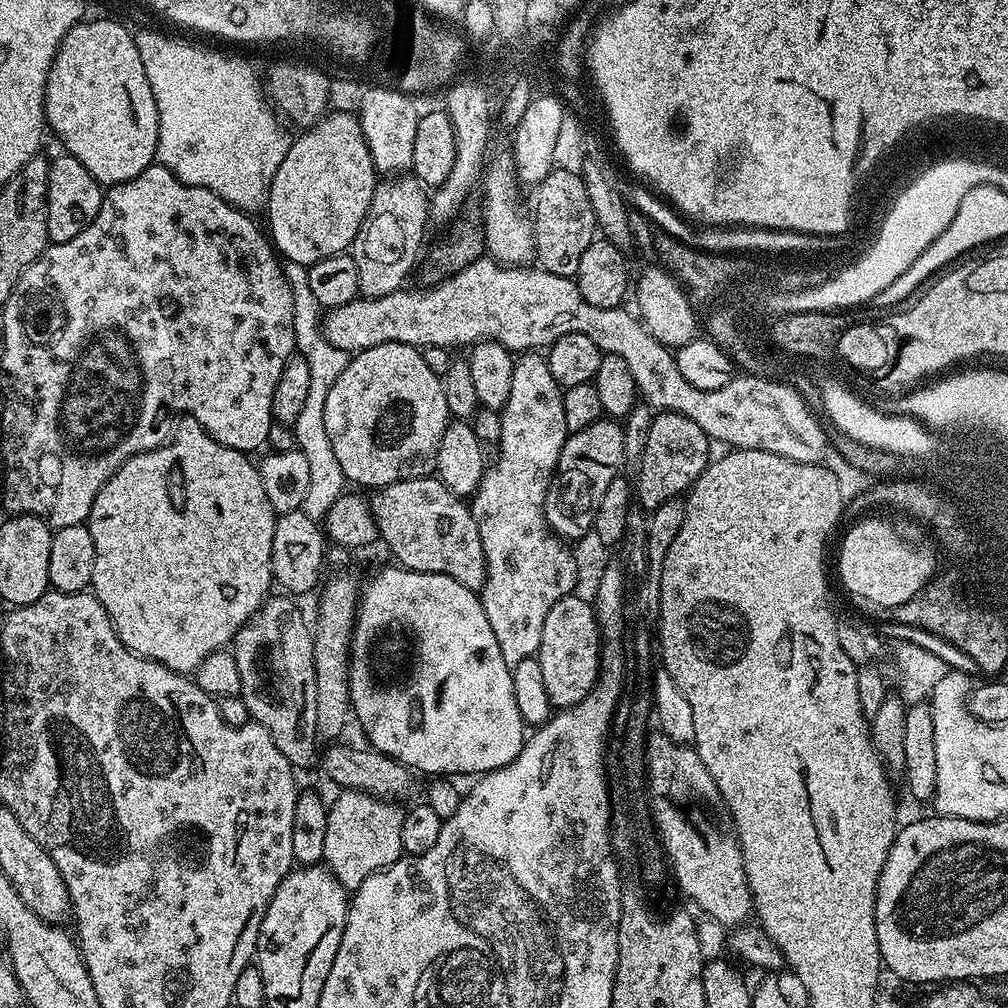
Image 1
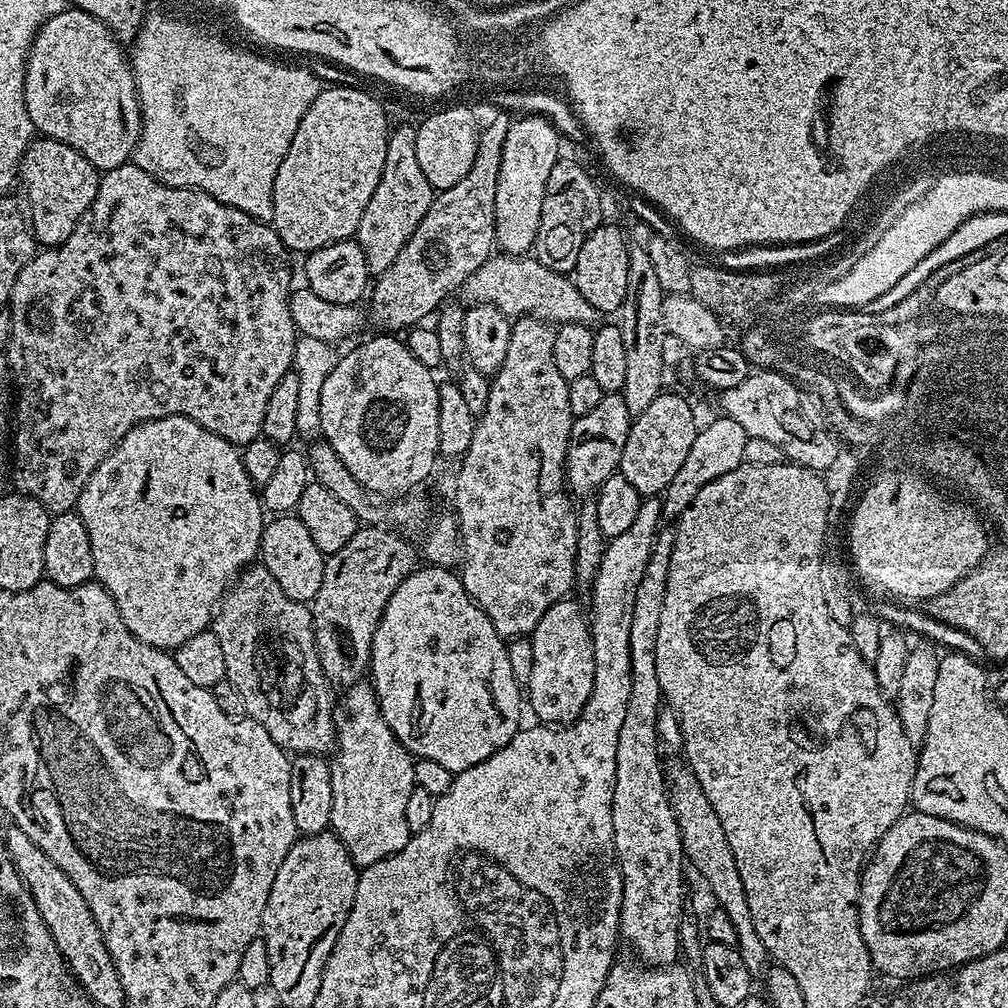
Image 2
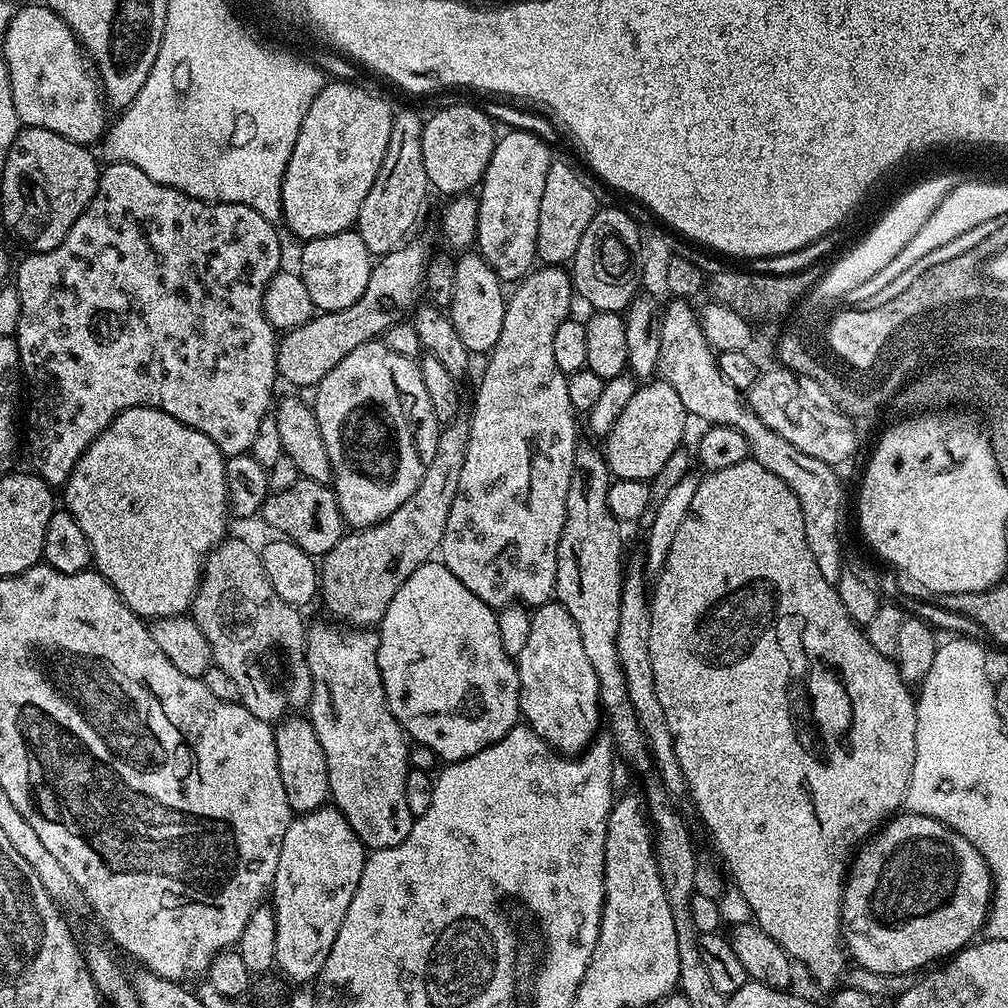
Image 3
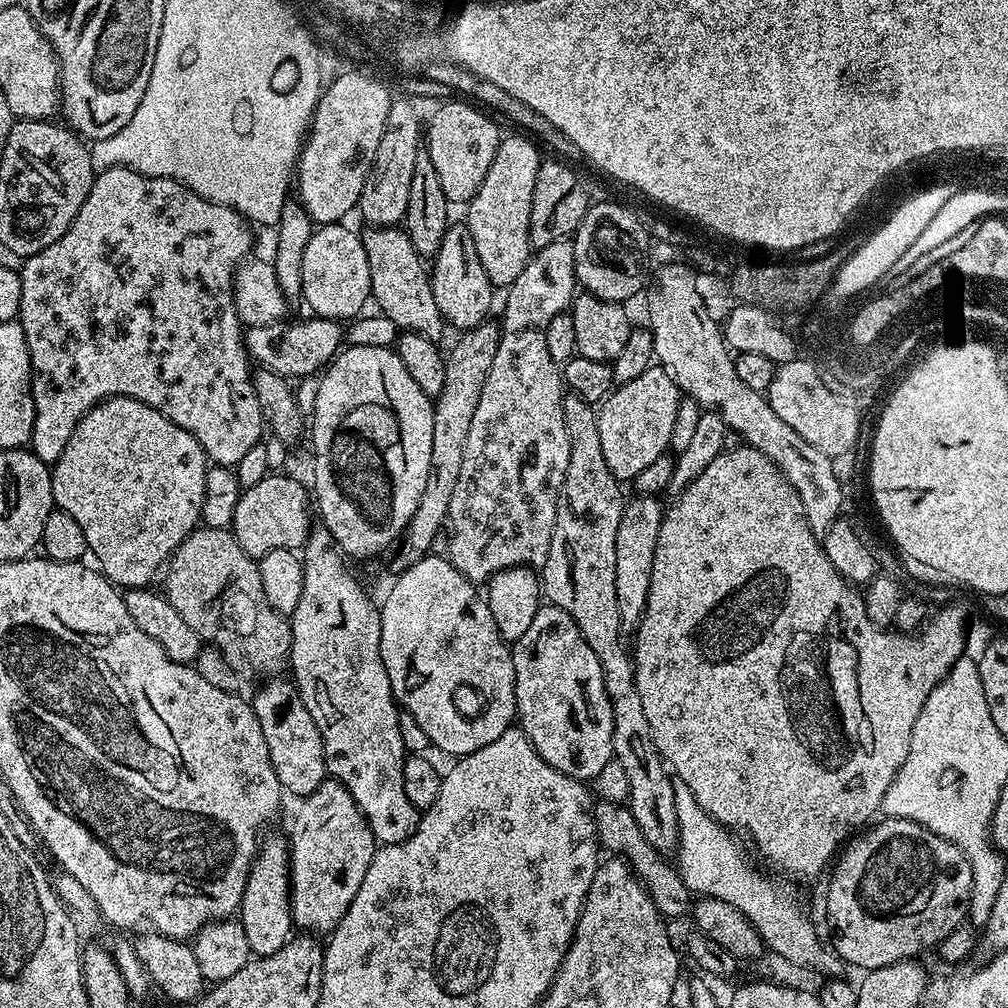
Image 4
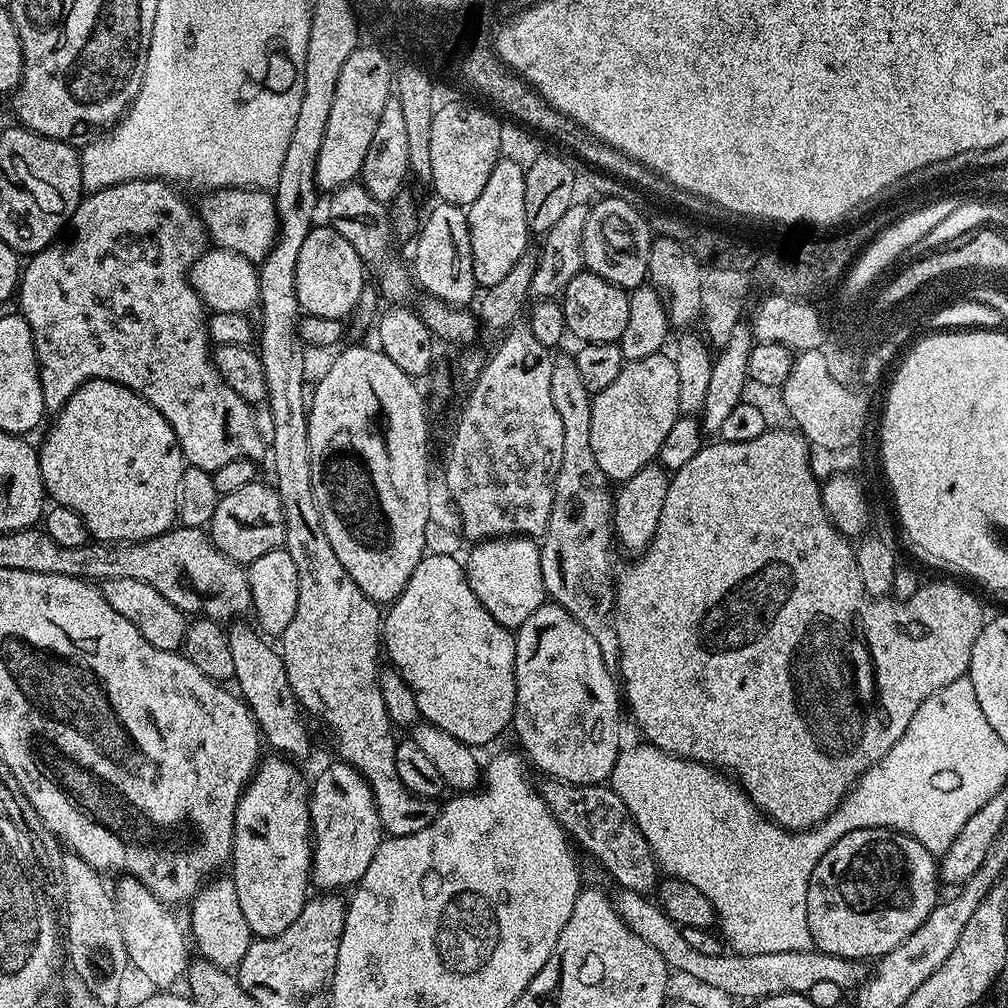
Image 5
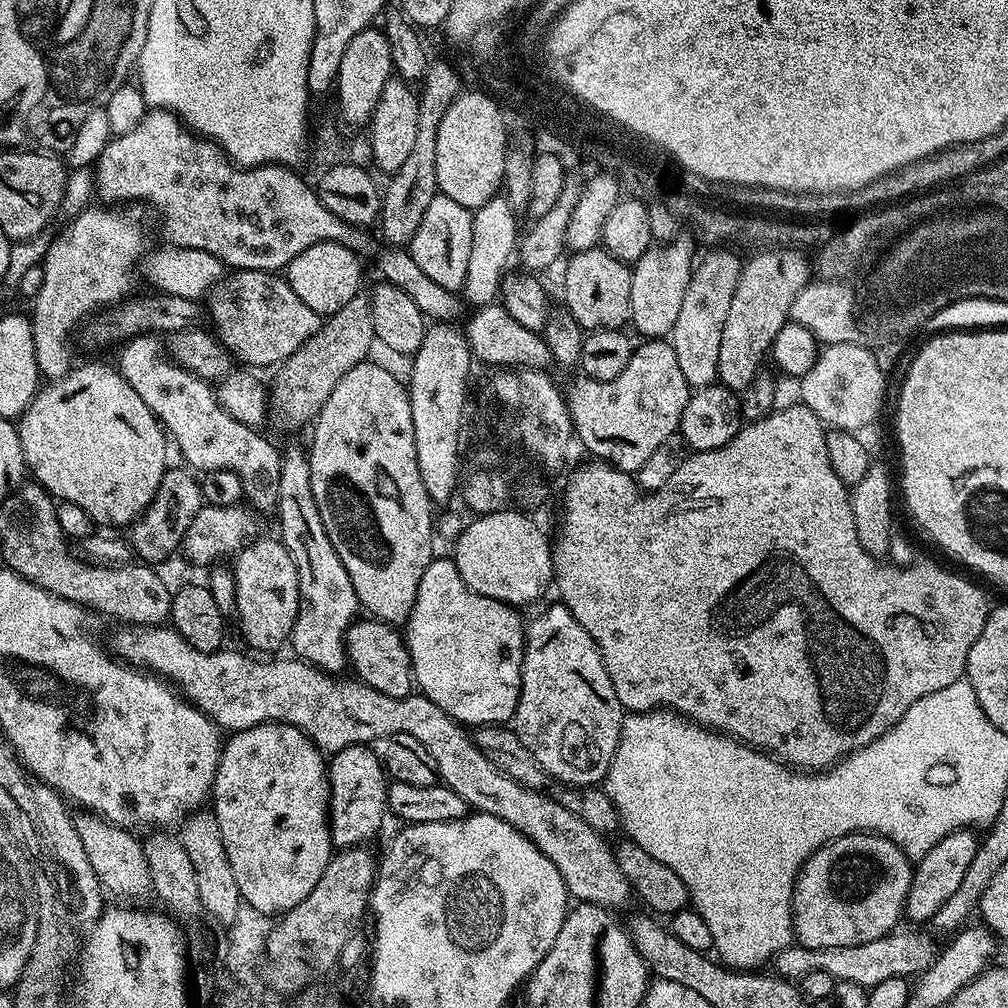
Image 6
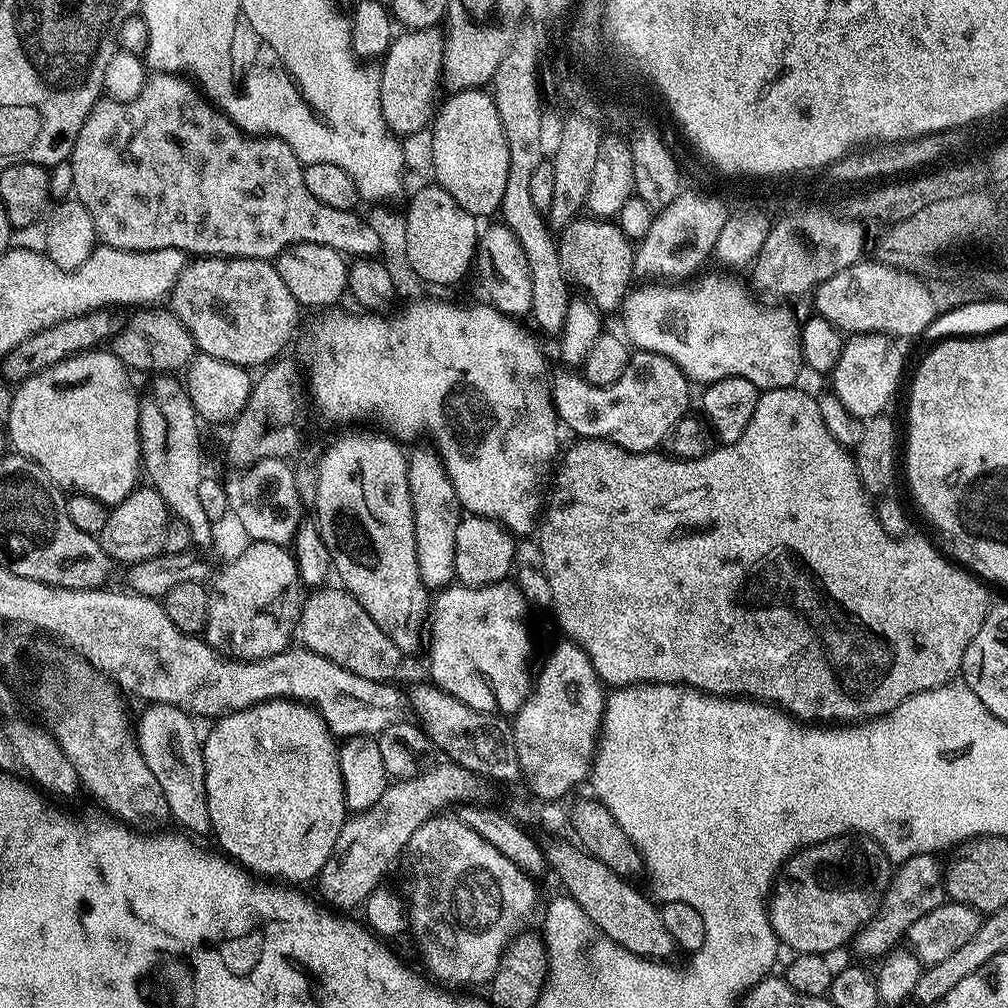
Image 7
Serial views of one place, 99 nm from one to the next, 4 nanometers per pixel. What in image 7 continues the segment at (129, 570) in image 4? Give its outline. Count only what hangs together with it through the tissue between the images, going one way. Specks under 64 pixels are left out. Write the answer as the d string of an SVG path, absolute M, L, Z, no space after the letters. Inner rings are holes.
M111 350L80 352L66 358L29 380L23 380L12 393L12 405L6 421L8 440L19 455L30 458L59 488L75 494L81 492L98 502L121 504L138 486L142 476L139 434L141 397L136 397L133 377Z

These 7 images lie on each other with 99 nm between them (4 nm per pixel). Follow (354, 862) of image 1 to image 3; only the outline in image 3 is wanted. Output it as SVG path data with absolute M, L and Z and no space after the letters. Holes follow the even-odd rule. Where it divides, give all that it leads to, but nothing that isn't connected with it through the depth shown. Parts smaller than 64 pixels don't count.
M331 623L316 624L313 628L311 625L306 632L306 662L310 666L312 679L312 701L306 712L325 754L330 800L350 822L354 834L358 834L365 849L398 846L410 834L414 819L410 814L410 806L406 806L410 744L404 727L394 718L388 699L384 697L382 674L378 666L380 638L372 630Z

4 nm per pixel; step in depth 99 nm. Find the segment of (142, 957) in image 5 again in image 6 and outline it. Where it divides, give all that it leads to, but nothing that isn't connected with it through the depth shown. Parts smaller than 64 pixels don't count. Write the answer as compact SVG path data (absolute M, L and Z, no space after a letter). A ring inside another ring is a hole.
M80 814L84 816L76 816L75 823L78 830L78 837L82 838L83 849L86 850L86 855L90 860L90 865L94 868L94 873L100 880L100 887L110 897L117 896L117 901L132 902L128 900L144 900L147 896L153 895L152 891L152 875L150 874L150 866L148 865L148 853L145 845L139 844L134 837L131 836L131 831L125 830L120 826L113 826L109 821L95 814Z

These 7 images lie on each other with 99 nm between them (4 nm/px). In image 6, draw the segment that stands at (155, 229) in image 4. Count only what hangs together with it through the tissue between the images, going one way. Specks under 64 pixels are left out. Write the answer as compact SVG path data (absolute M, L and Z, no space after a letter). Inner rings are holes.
M135 203L99 207L89 206L71 217L68 236L53 239L48 245L48 253L44 255L44 277L32 304L30 319L36 365L41 377L48 382L72 371L72 340L74 344L78 325L93 315L98 306L119 304L126 294L133 291L131 288L136 284L136 276L132 271L149 251L144 216ZM152 334L129 340L119 349L118 371L130 386L134 386L134 390L138 390L138 398L146 402L165 433L174 441L175 451L177 448L193 469L200 468L201 473L223 468L234 470L234 474L242 478L244 500L257 513L275 513L281 449L276 449L266 437L259 436L260 432L255 427L244 425L232 417L216 400L213 385L175 364L166 355L165 345L156 340L159 339Z

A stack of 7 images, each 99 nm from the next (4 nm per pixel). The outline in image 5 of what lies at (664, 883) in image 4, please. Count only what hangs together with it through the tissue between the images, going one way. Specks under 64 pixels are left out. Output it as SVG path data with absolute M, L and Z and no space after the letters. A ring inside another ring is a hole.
M551 778L541 779L541 784L538 784L538 791L540 796L544 800L546 806L553 814L553 818L560 823L561 827L564 828L565 832L577 845L581 844L582 847L586 848L600 863L605 864L608 867L609 872L613 878L620 882L619 887L628 892L638 892L641 894L652 894L657 891L658 881L662 876L662 869L656 862L656 856L650 850L650 842L646 842L646 838L642 834L642 830L638 830L638 822L634 822L634 818L630 814L630 810L626 810L626 802L622 802L622 798L618 798L618 794L612 787L607 783L602 784L571 784L565 780L554 780Z

